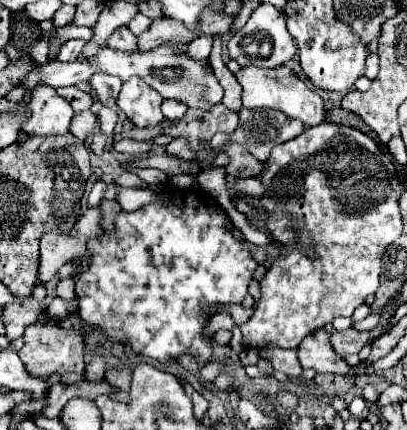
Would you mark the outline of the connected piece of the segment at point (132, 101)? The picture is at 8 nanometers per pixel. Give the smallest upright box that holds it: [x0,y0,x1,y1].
[118,79,164,127]

